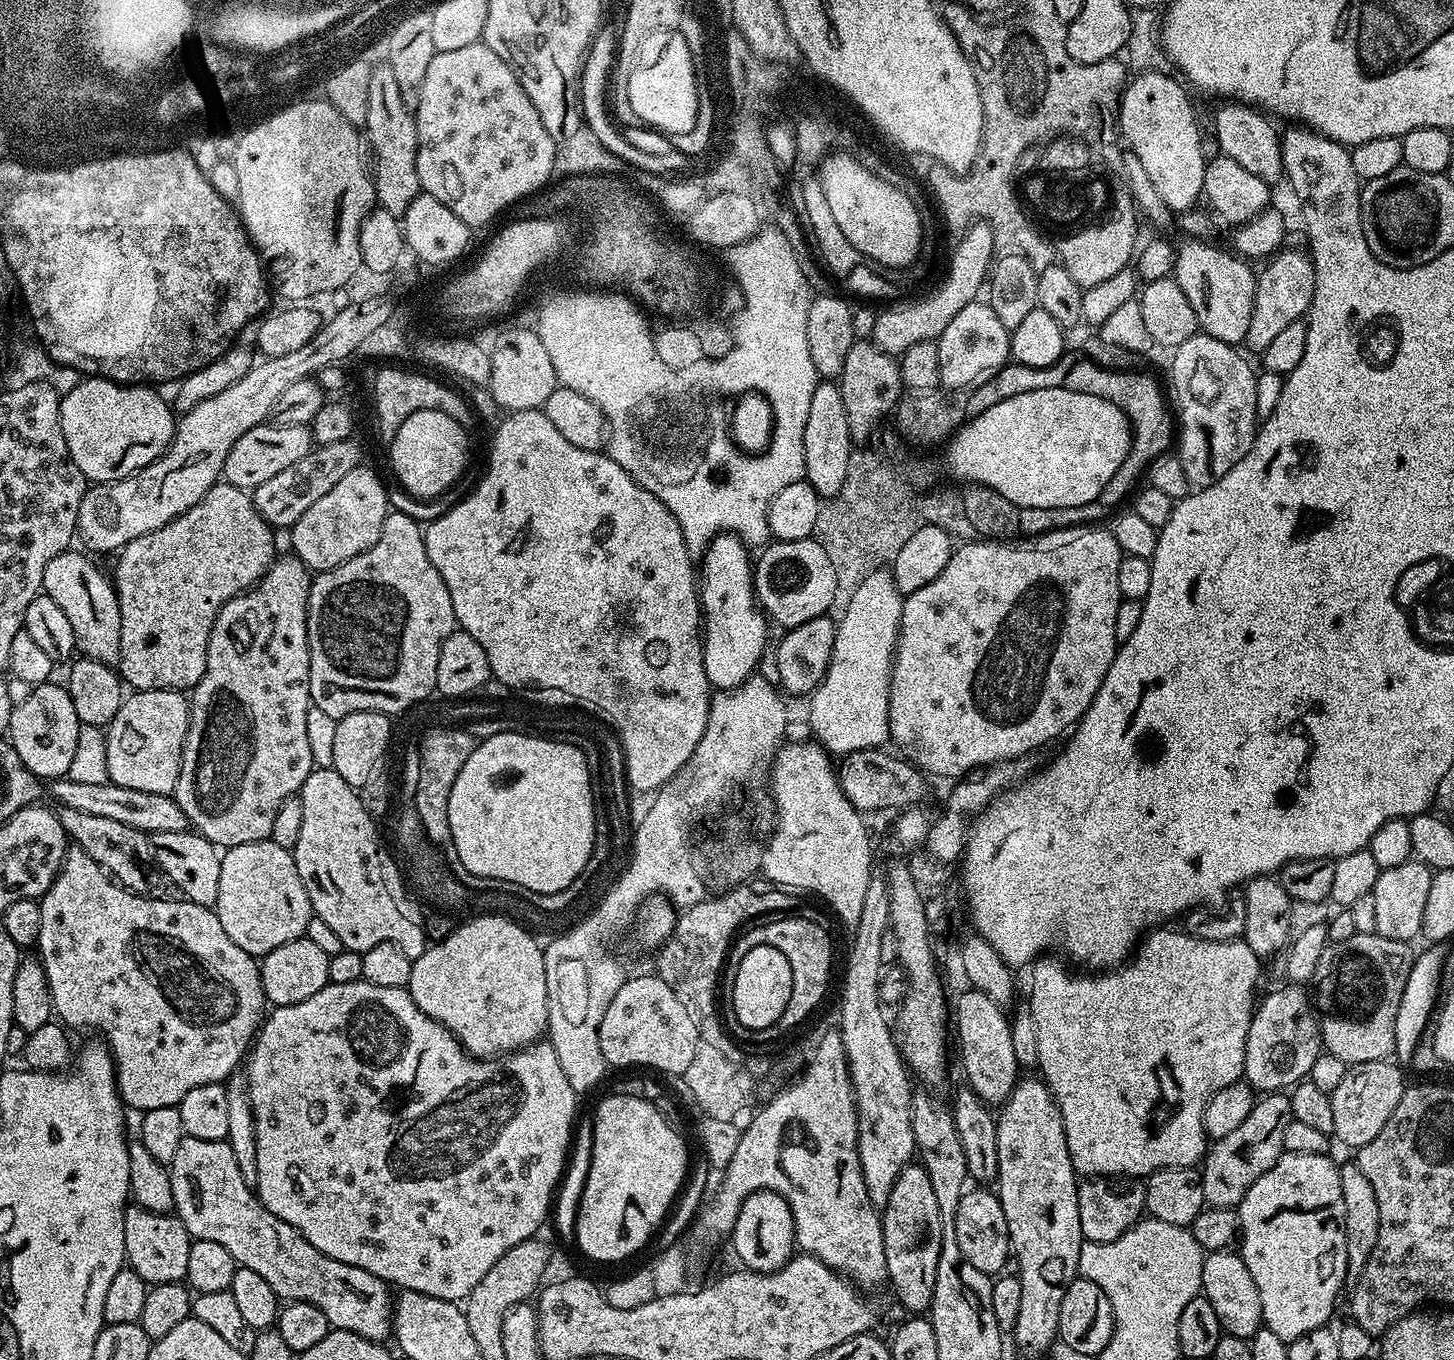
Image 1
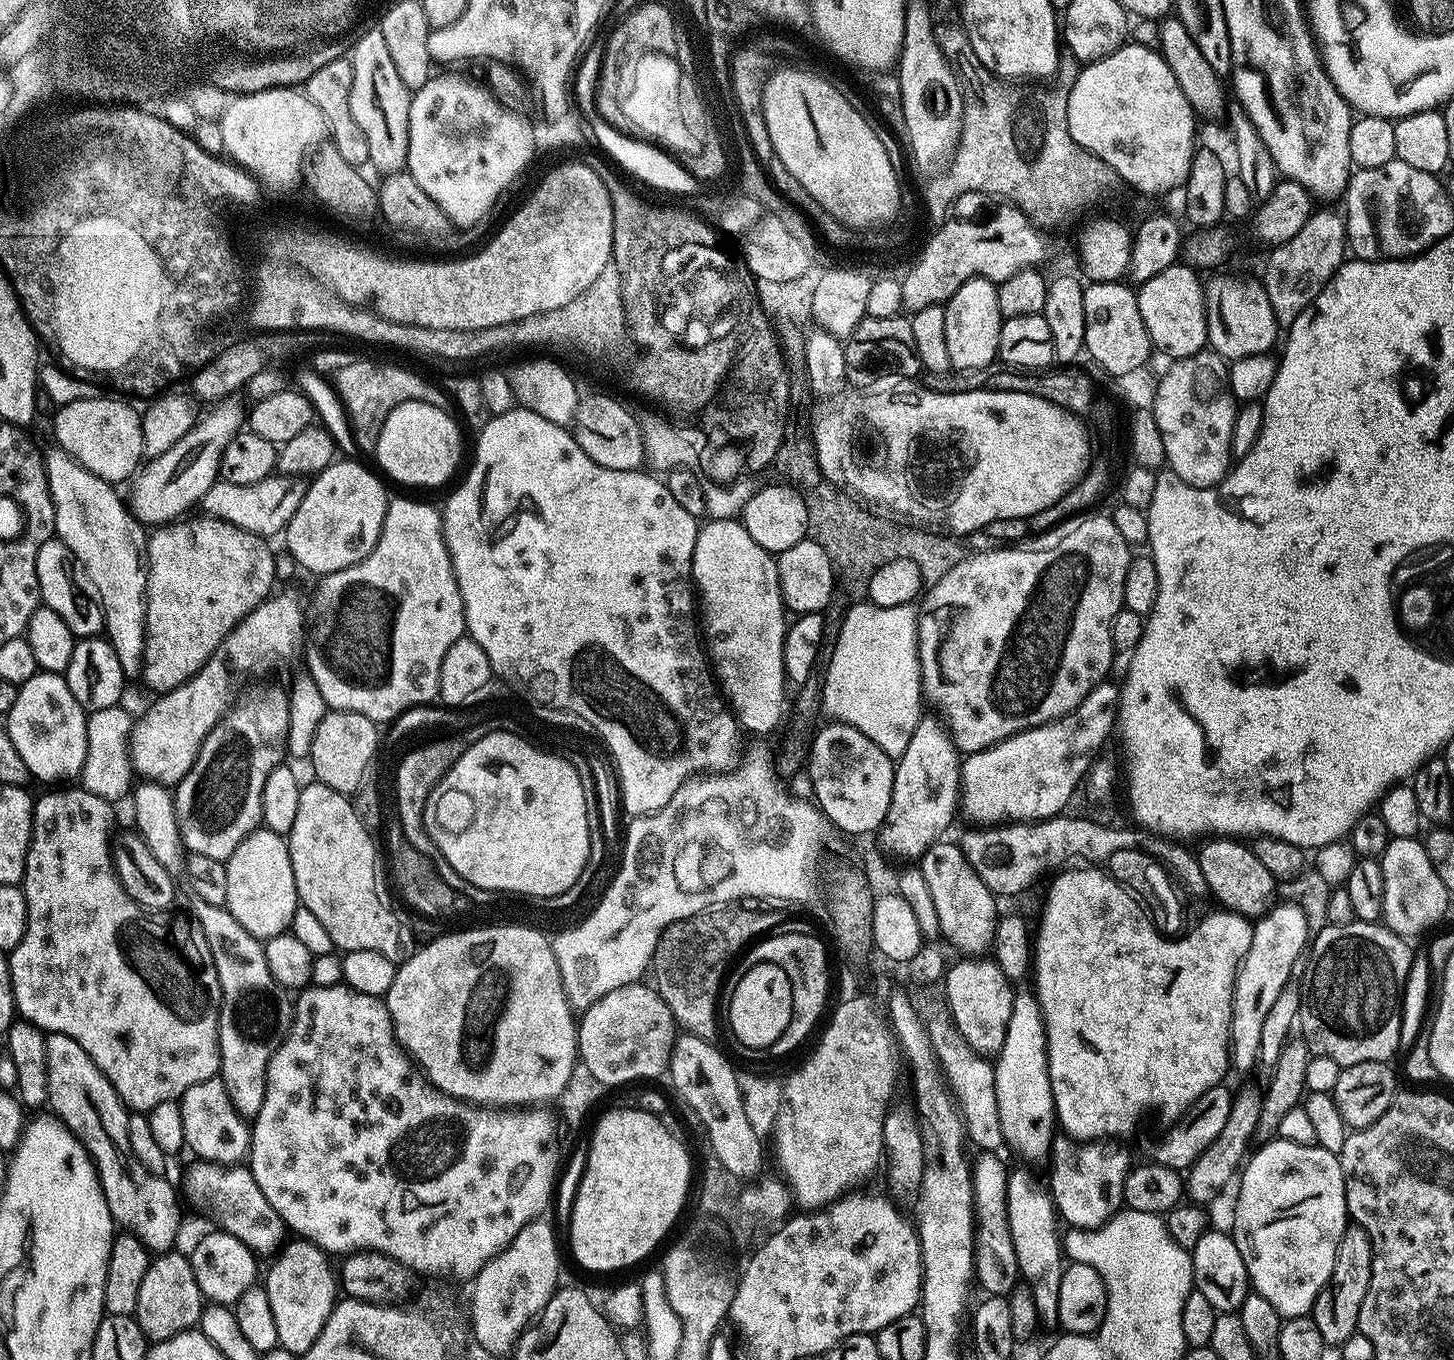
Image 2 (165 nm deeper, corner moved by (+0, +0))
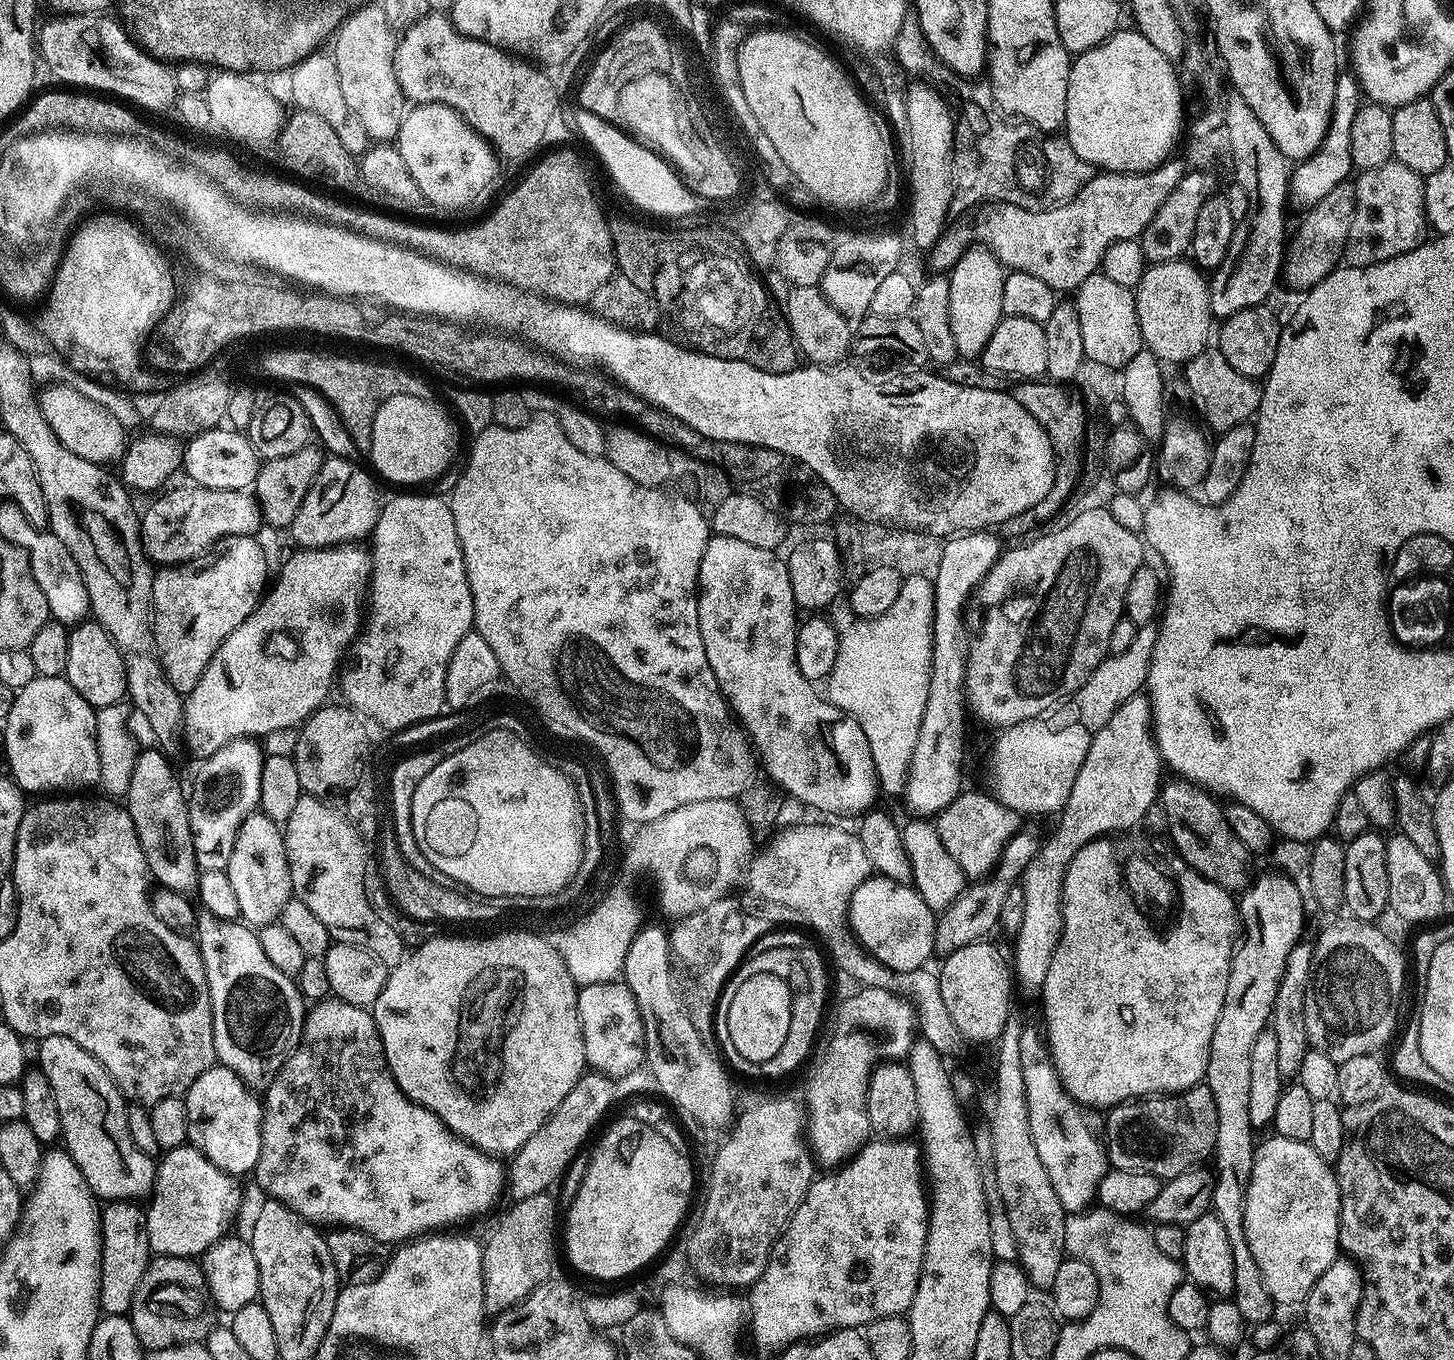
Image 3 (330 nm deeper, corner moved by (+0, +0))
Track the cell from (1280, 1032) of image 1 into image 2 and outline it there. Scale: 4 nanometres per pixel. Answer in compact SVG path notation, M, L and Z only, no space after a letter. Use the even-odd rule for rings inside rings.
M1250 1084L1242 1087L1233 1095L1230 1108L1230 1115L1226 1118L1225 1129L1218 1134L1218 1137L1211 1143L1210 1147L1199 1156L1199 1158L1189 1168L1186 1176L1186 1194L1193 1202L1201 1206L1210 1204L1220 1192L1220 1190L1239 1171L1241 1164L1245 1161L1250 1147L1249 1142L1255 1137L1258 1118L1261 1116L1261 1102L1263 1093L1258 1087Z

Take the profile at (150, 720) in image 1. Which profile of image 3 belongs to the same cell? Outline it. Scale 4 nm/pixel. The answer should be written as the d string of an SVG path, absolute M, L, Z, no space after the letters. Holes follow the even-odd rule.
M333 546L296 550L281 566L280 573L275 573L256 609L218 646L202 678L198 678L198 686L187 693L182 734L194 755L207 758L235 740L263 738L268 732L295 729L316 711L321 697L330 691L328 679L333 663L357 639L362 623L362 613L356 606L356 588L364 588L364 572L368 572L368 560L360 556L363 549Z

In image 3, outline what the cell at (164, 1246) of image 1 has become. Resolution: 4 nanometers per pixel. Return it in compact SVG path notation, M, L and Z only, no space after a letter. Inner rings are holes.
M45 1036L39 1044L40 1064L38 1068L46 1074L54 1102L58 1102L63 1147L78 1166L78 1170L82 1170L82 1178L86 1178L88 1187L104 1202L140 1198L136 1196L147 1197L156 1183L157 1161L142 1150L138 1150L134 1138L130 1138L128 1104L120 1087L113 1082L110 1073L100 1065L98 1058L82 1050L78 1042L61 1036Z

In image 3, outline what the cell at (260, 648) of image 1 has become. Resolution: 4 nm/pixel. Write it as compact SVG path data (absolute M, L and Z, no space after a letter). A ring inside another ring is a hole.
M255 739L235 740L207 757L196 776L196 789L187 797L193 852L201 870L227 871L230 854L242 822L260 802L265 753Z

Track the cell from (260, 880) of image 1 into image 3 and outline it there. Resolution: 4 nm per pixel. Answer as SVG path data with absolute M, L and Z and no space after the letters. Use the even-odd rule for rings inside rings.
M255 810L242 822L227 868L230 886L238 898L240 920L249 926L263 926L279 921L282 906L293 899L288 851L281 825Z

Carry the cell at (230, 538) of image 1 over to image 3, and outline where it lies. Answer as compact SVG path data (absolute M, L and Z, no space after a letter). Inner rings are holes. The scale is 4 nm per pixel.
M255 535L222 538L203 556L175 566L161 567L152 581L152 629L156 639L156 655L164 669L164 677L181 694L190 693L194 686L198 686L198 678L202 678L218 646L222 646L222 642L226 642L226 638L230 638L230 634L234 634L234 630L238 630L238 626L246 622L266 591L270 580L268 556L256 539Z

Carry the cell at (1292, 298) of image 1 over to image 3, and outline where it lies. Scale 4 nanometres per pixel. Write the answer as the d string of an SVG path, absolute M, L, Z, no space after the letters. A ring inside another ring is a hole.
M1348 182L1334 186L1334 190L1326 194L1326 198L1322 198L1307 209L1308 217L1301 224L1298 236L1302 248L1295 252L1296 259L1289 257L1286 262L1287 266L1284 270L1286 284L1288 280L1290 287L1307 290L1325 280L1338 267L1344 255L1355 209L1356 190Z

